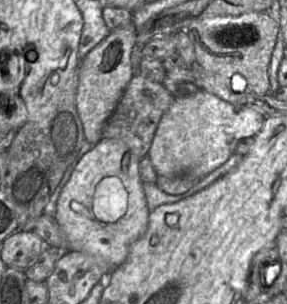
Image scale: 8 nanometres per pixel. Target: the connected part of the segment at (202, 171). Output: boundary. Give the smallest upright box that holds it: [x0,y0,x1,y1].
[148,89,265,180]

